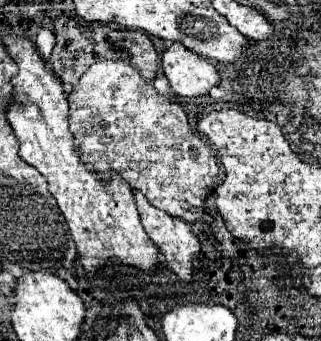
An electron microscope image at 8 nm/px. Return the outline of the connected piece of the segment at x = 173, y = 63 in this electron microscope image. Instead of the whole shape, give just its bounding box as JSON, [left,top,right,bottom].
[162,43,220,97]

